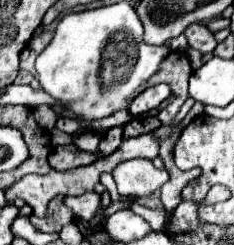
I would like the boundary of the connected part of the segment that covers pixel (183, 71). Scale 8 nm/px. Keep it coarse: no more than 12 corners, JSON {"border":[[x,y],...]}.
{"border":[[171,51],[157,73],[129,99],[155,83],[171,87],[171,99],[159,111],[163,125],[171,123],[187,95],[191,75],[185,51]]}

